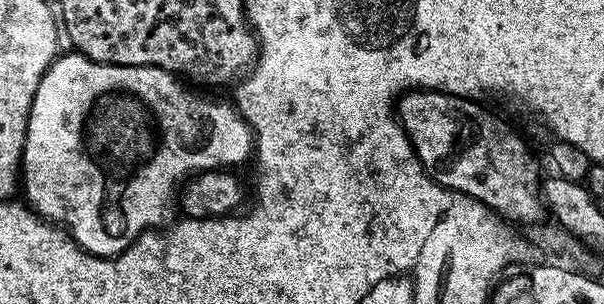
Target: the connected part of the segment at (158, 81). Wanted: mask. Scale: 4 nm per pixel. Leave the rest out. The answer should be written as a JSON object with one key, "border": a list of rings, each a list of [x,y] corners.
{"border":[[[70,50],[67,56],[59,55],[50,63],[49,70],[44,74],[36,90],[36,98],[32,98],[32,110],[28,118],[26,141],[22,151],[22,175],[20,177],[21,191],[23,193],[26,191],[25,203],[33,208],[42,219],[65,228],[72,239],[93,256],[119,256],[141,232],[161,229],[171,219],[169,216],[173,214],[174,208],[176,212],[176,197],[191,177],[213,168],[233,169],[235,167],[233,164],[242,164],[246,159],[249,161],[252,156],[250,127],[246,125],[233,103],[221,104],[218,100],[209,100],[208,97],[193,92],[193,90],[198,91],[193,87],[190,89],[185,86],[190,87],[183,83],[175,73],[166,72],[163,68],[101,64],[77,50]]]}

